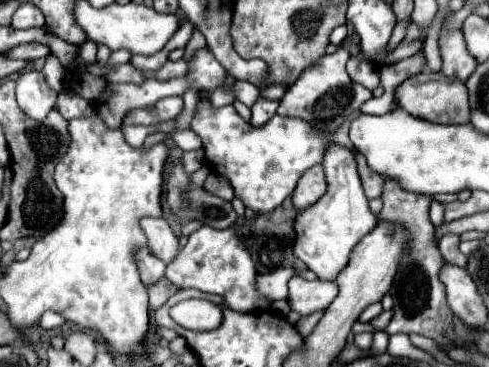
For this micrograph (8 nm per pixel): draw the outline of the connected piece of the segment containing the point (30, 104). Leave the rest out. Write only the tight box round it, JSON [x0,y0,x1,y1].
[17,71,57,121]

